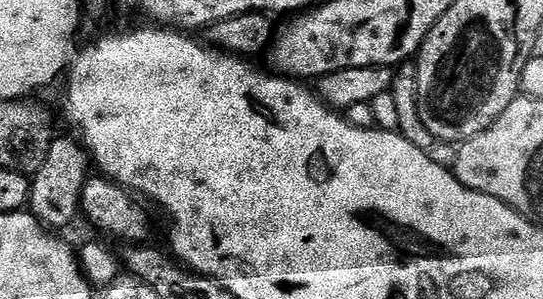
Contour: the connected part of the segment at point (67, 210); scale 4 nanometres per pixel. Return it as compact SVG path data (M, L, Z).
M56 136L49 147L49 155L45 155L45 163L30 178L31 189L27 193L26 208L39 221L39 224L51 231L63 231L80 212L79 195L83 184L89 176L89 154L82 144L77 143L74 136Z

